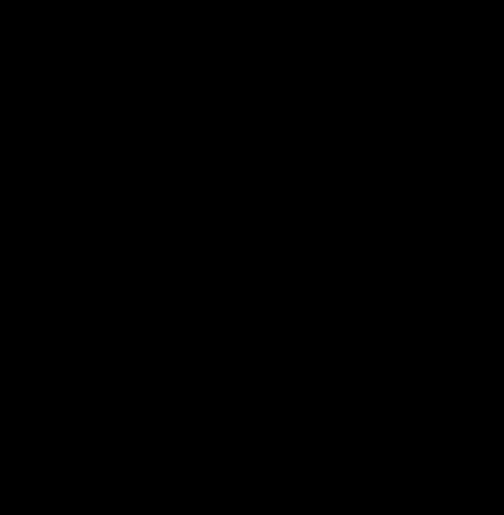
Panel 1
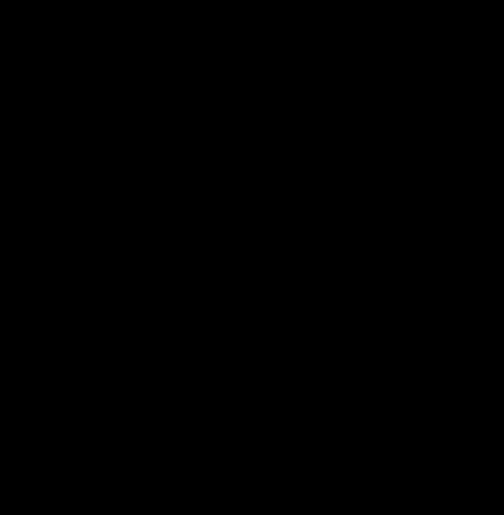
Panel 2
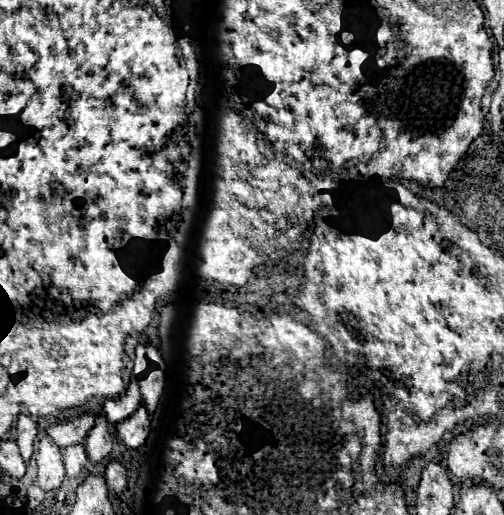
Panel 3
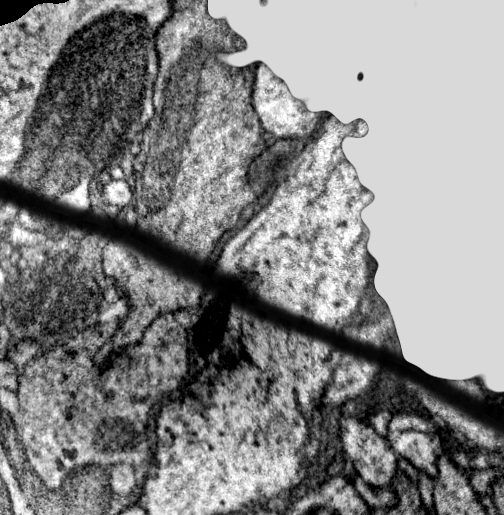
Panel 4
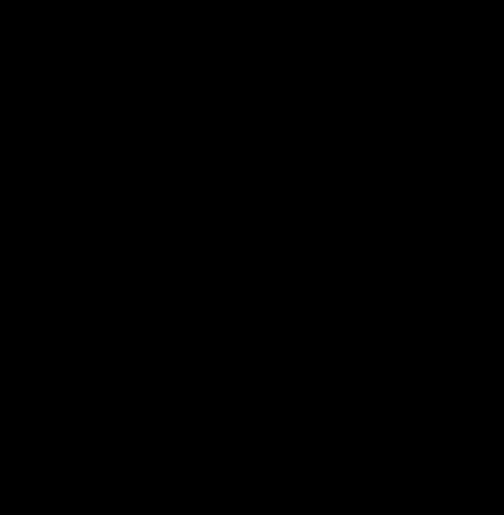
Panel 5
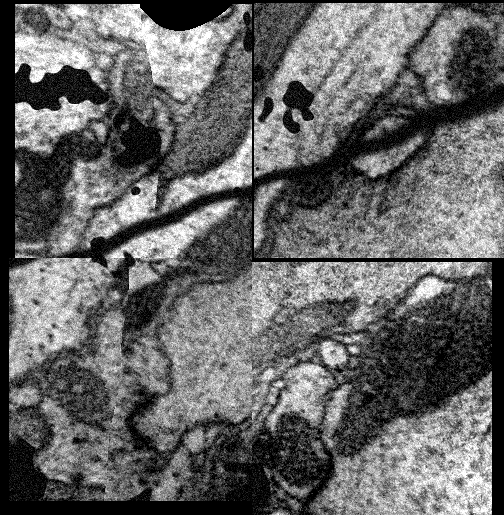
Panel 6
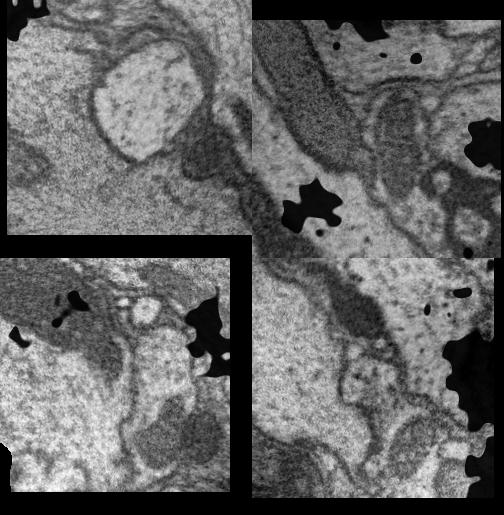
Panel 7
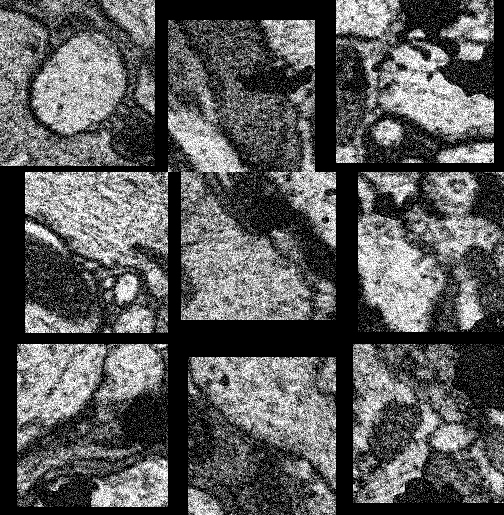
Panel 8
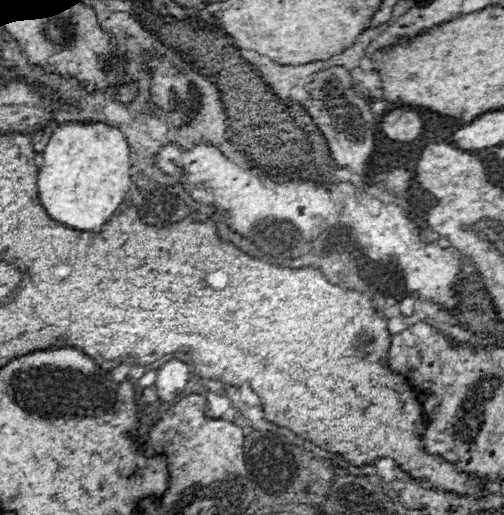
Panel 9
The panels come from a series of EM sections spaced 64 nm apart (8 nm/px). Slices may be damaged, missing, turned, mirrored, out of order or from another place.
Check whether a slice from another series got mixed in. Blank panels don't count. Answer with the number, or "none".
3

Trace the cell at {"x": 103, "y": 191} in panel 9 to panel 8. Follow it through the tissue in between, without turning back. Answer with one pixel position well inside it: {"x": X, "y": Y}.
{"x": 84, "y": 80}

